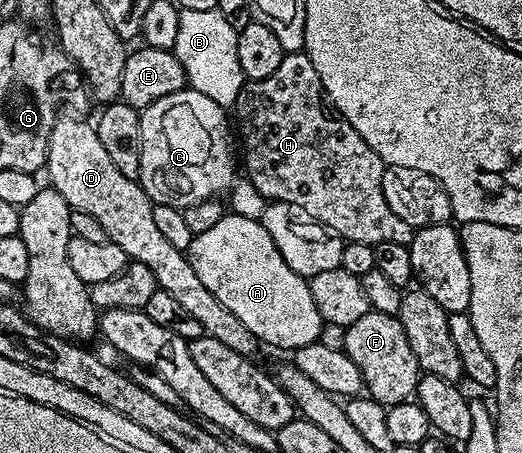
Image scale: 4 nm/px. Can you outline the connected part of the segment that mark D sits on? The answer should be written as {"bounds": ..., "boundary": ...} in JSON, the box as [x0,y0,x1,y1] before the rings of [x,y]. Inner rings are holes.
{"bounds":[45,117,259,356],"boundary":[[[58,117],[51,128],[49,151],[45,157],[45,166],[49,170],[52,189],[67,200],[70,210],[87,212],[103,224],[109,241],[123,248],[126,259],[143,264],[153,273],[160,289],[171,292],[172,298],[181,305],[199,324],[203,324],[206,336],[217,338],[227,348],[246,356],[256,355],[259,339],[224,304],[219,304],[211,292],[203,285],[203,280],[189,263],[186,251],[172,246],[170,241],[159,232],[152,210],[155,203],[143,192],[137,178],[128,178],[115,168],[111,156],[103,149],[99,141],[96,125],[92,121],[76,122],[73,118]]]}

